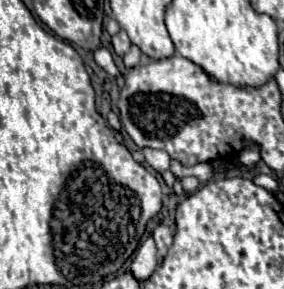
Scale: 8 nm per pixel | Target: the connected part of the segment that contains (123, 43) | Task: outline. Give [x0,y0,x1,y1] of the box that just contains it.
[112,30,130,56]

